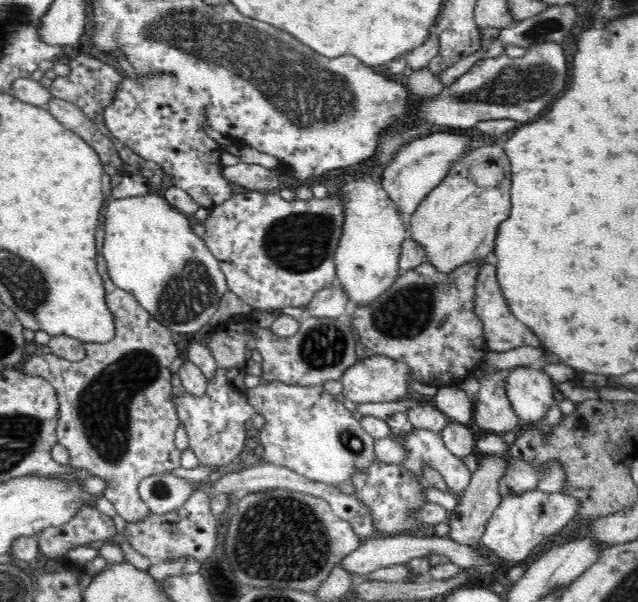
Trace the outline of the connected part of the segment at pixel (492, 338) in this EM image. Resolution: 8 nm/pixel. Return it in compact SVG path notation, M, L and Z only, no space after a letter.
M491 259L483 261L482 266L478 268L476 286L474 288L475 313L482 322L485 346L488 350L508 352L508 350L514 350L514 348L520 348L520 346L542 347L540 340L536 336L533 336L529 329L512 314L497 281L496 269Z

